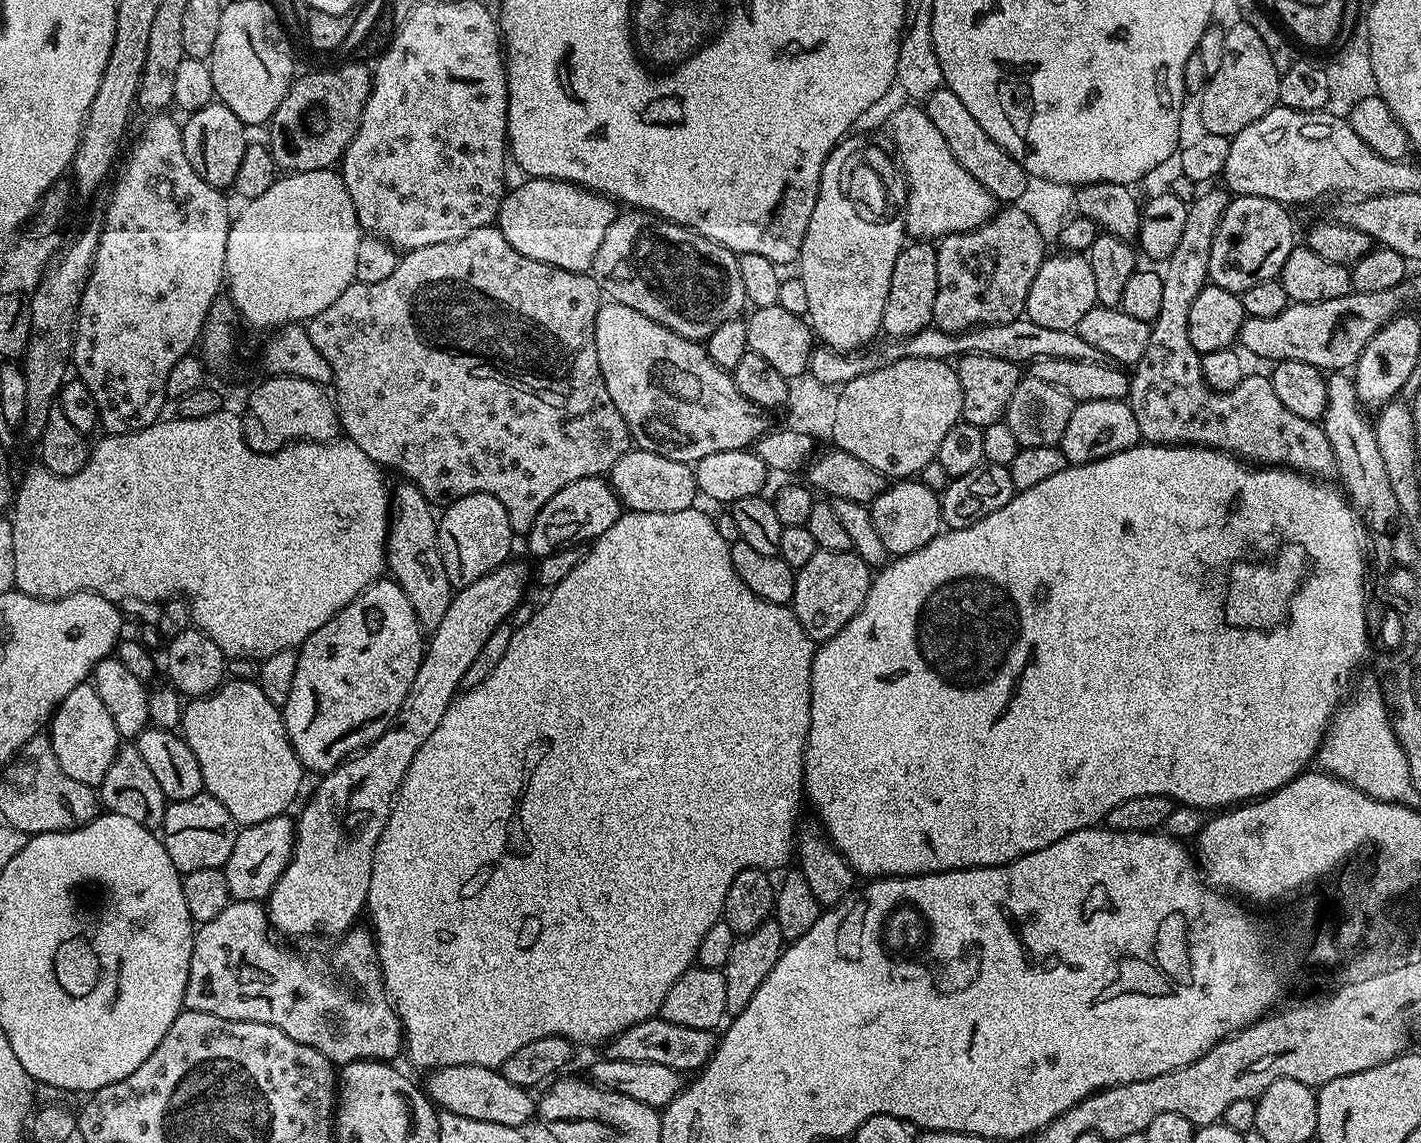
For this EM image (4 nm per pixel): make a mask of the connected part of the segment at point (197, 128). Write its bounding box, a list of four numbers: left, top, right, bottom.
[183,102,250,190]

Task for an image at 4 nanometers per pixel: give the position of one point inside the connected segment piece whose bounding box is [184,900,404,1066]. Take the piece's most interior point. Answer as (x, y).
(237, 972)

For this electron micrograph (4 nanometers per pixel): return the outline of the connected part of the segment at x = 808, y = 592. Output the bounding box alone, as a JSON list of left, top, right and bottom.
[790,551,873,642]

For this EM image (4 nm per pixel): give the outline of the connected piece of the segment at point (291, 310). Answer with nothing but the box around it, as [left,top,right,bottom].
[224,168,362,330]

